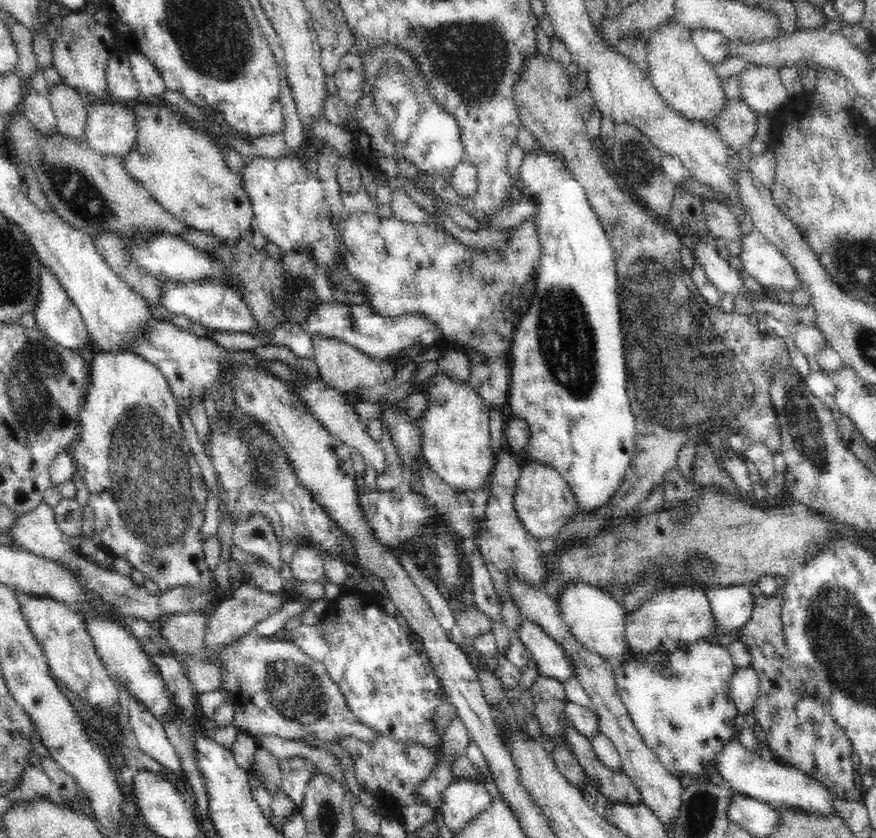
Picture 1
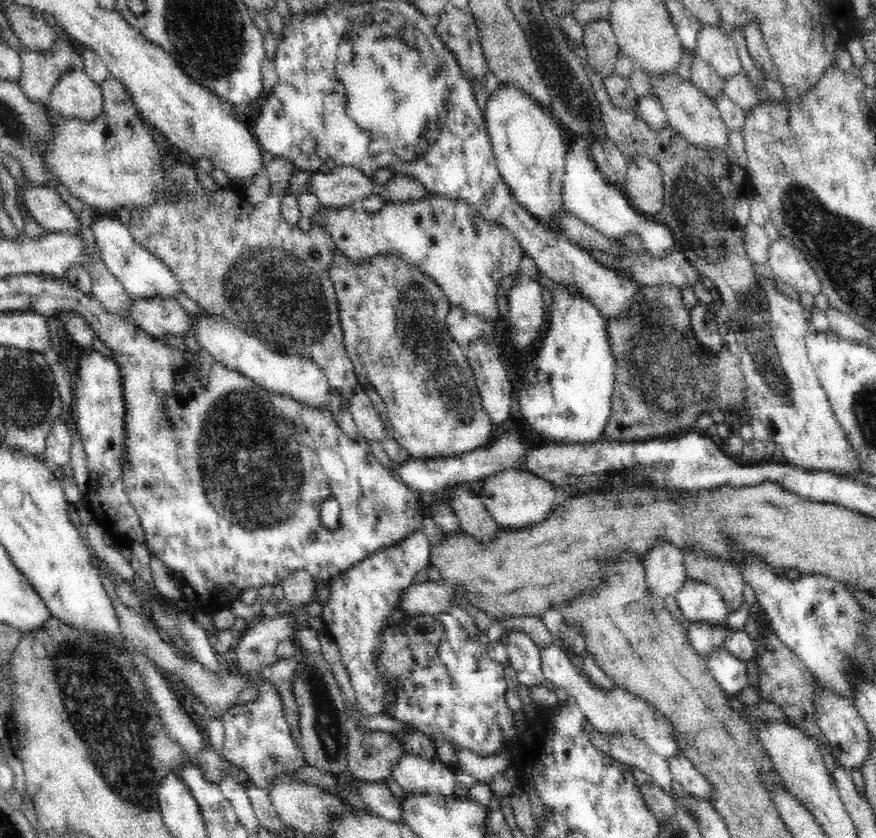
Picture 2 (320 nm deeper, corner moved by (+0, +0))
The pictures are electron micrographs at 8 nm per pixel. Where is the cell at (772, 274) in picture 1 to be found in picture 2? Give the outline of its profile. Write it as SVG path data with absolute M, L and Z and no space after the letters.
M772 239L769 242L765 263L770 266L777 280L790 284L794 290L810 294L821 292L821 284L816 271L806 257L789 240Z

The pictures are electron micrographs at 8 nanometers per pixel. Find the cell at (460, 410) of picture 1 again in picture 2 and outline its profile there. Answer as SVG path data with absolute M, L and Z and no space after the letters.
M339 250L331 268L331 279L338 293L346 350L361 387L372 386L385 403L393 441L410 457L422 459L460 457L488 446L493 423L483 408L463 347L448 334L445 318L452 306L441 288L417 268L396 258L378 256L372 264L360 266L350 262Z

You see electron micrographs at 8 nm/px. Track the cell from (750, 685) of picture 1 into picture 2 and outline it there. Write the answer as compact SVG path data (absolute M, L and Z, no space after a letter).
M724 647L712 654L708 662L710 673L729 698L740 698L748 686L748 664L739 660Z

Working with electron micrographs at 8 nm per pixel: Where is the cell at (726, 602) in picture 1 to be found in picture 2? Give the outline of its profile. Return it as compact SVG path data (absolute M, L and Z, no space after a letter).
M687 579L676 602L684 618L690 622L727 627L730 608L722 593L709 584Z

